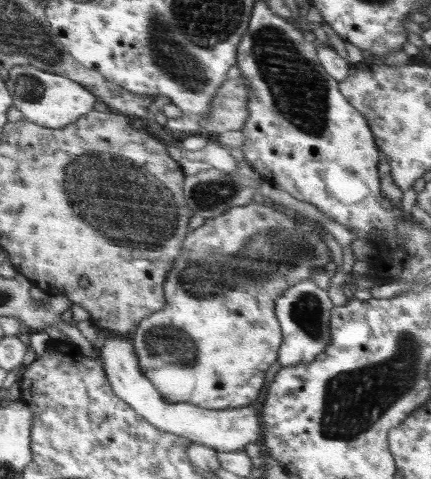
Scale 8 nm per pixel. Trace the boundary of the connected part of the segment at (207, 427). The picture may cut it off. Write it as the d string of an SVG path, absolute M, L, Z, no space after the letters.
M101 335L101 344L96 347L98 359L102 364L106 364L106 372L109 373L114 392L160 431L184 437L192 443L199 443L219 452L243 451L249 444L258 444L262 439L260 410L256 410L253 404L216 410L205 409L188 402L168 401L142 372L140 356L130 336Z

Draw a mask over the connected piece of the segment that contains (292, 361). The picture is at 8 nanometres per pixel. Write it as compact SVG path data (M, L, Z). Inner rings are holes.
M312 279L302 280L288 290L275 302L275 313L281 326L283 341L278 349L278 364L281 368L310 364L318 354L330 344L330 316L334 308L327 290L316 286Z

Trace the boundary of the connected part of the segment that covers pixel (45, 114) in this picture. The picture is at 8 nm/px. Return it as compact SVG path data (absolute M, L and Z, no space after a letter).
M22 64L12 67L6 80L9 93L12 94L14 108L17 108L24 119L46 128L62 128L77 122L82 115L88 115L96 98L89 90L82 88L77 81L58 73L34 68L32 64Z

